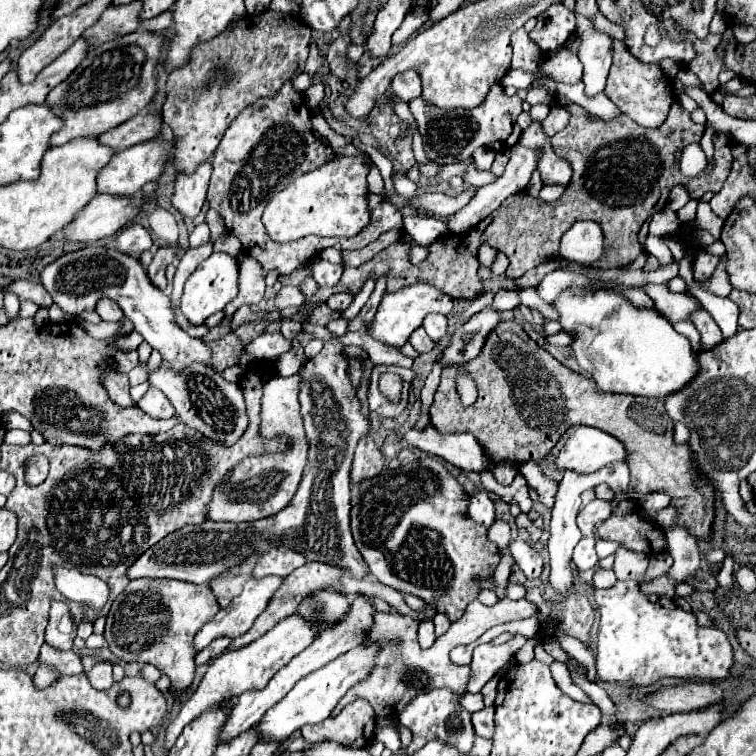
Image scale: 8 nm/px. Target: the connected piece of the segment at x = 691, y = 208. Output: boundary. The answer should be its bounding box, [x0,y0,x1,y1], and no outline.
[677,199,698,223]

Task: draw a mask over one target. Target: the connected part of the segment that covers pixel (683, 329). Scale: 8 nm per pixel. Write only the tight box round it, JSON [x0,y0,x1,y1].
[675,323,699,345]

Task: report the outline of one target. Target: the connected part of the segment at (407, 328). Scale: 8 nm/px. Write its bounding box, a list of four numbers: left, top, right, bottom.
[371,283,453,347]

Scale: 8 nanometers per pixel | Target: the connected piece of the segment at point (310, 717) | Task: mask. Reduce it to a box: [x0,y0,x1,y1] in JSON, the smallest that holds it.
[257,641,381,741]

